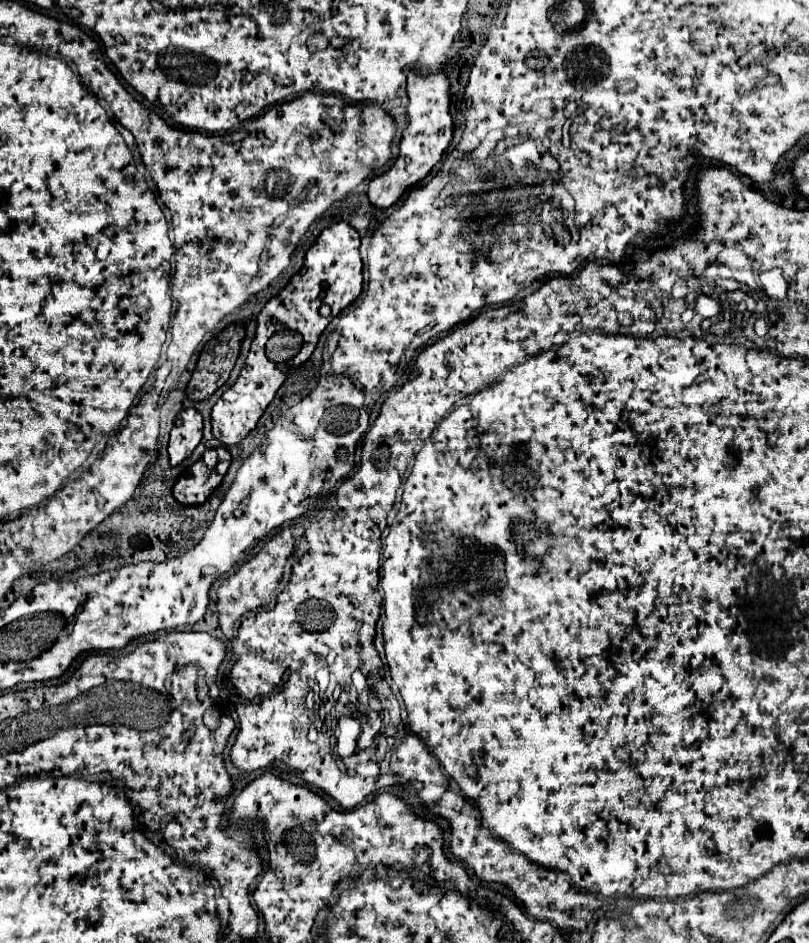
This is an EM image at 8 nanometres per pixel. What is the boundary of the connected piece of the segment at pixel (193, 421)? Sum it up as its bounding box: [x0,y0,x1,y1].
[169,407,203,465]

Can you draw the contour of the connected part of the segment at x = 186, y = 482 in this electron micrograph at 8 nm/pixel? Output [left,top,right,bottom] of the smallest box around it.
[173,447,231,505]

